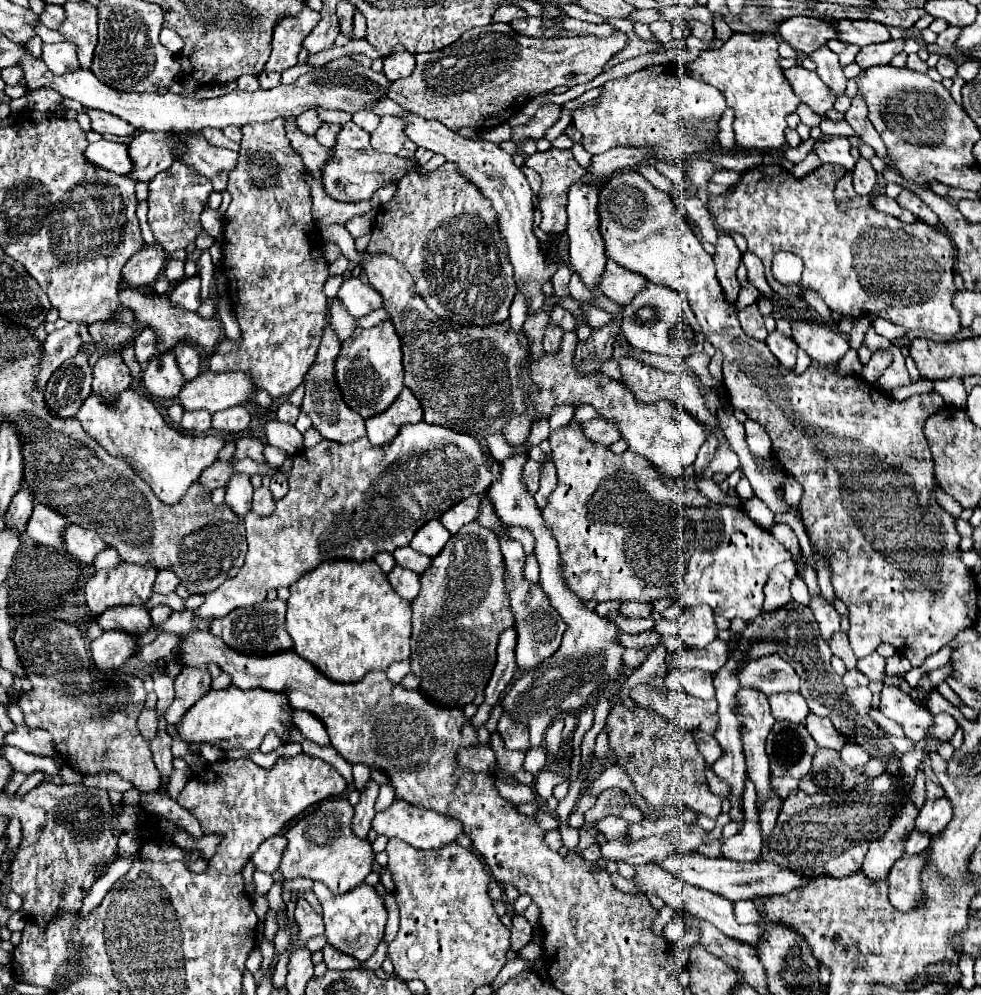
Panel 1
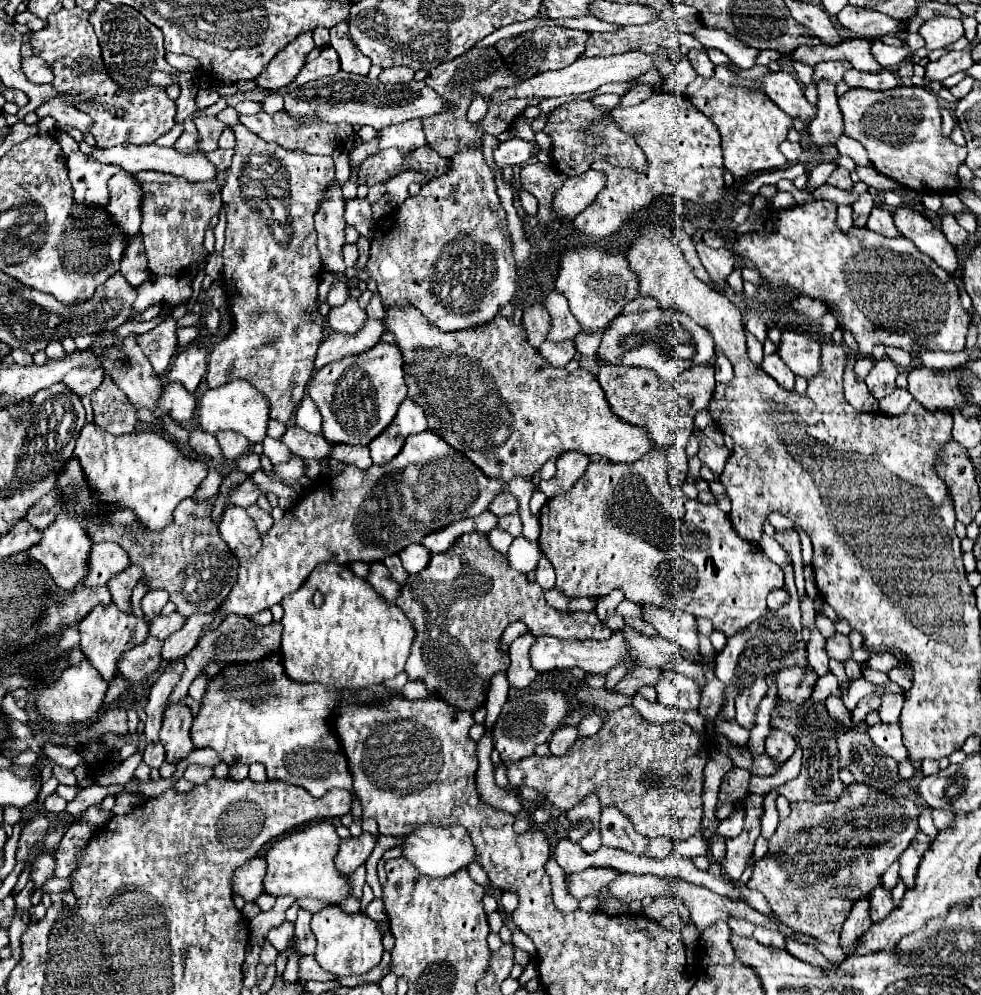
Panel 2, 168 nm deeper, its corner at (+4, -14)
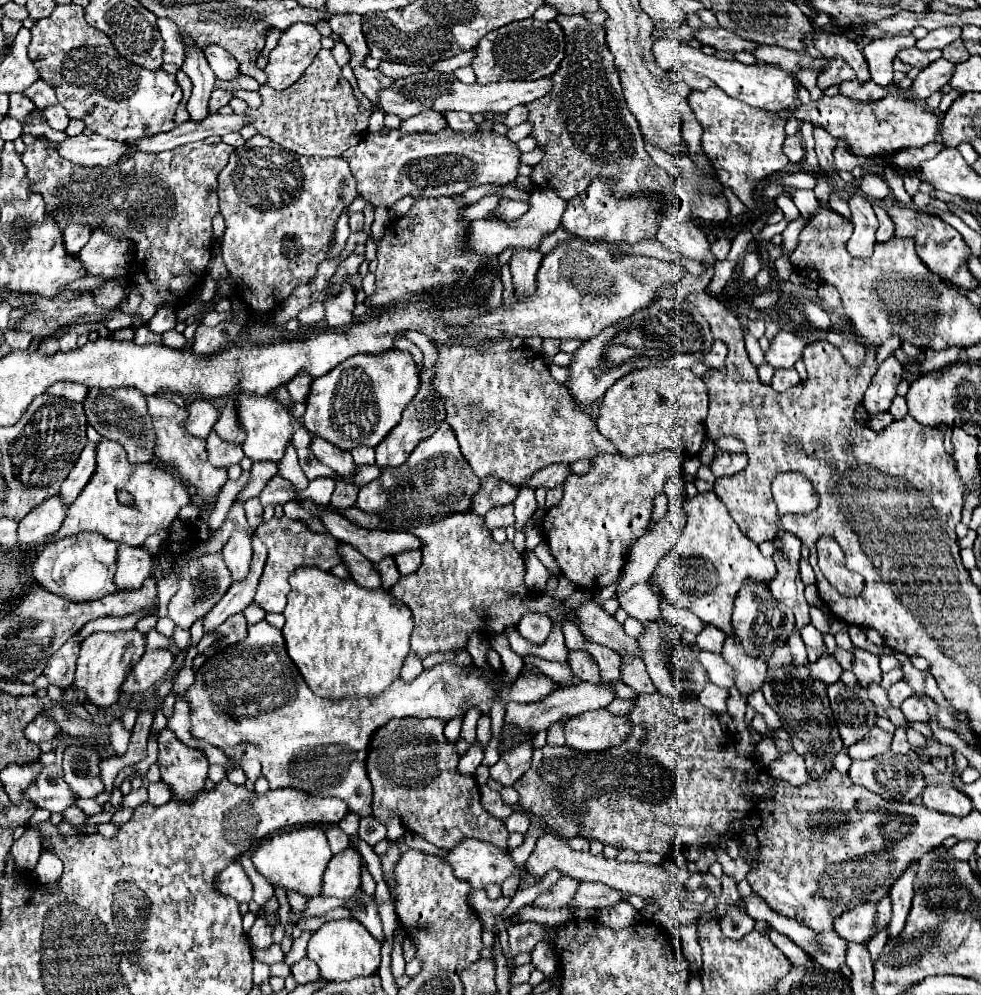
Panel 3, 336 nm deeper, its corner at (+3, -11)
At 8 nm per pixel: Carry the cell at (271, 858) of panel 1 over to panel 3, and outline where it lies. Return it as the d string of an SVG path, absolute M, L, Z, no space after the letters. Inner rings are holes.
M230 863L218 877L218 883L216 883L216 889L220 893L226 893L230 895L232 899L236 899L238 903L246 903L252 899L252 881L248 879L248 875L244 873L242 865L238 863Z

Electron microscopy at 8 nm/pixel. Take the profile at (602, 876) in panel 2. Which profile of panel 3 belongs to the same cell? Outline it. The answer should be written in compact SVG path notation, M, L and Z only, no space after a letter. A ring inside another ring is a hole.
M562 877L552 889L542 893L534 905L542 909L564 909L570 905L570 897L576 893L580 881L574 881L574 877Z

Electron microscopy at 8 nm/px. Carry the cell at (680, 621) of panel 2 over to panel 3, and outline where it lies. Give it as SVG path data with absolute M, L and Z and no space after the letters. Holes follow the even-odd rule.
M648 583L632 585L628 591L620 593L616 597L620 601L620 607L634 619L642 621L644 625L656 619L662 619L660 613L660 597L650 589Z

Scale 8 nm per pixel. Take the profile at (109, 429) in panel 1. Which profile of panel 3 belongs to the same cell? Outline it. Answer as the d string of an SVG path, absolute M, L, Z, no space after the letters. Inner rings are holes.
M102 437L96 443L96 461L98 461L98 469L94 471L94 477L90 477L88 485L82 489L78 499L70 505L66 519L58 529L58 533L54 533L52 541L68 535L76 535L80 531L96 531L108 537L110 541L140 547L148 535L158 533L164 527L168 529L170 523L176 519L178 511L190 503L188 487L182 481L178 481L172 473L160 469L154 463L146 463L146 465L130 463L122 445L114 441L106 441ZM132 469L140 469L138 477L136 471ZM118 491L128 491L134 499L134 505L120 505L116 497Z

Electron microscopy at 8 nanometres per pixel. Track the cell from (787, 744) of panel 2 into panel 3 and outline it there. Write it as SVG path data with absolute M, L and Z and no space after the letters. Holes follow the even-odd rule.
M794 749L788 753L778 751L778 757L768 765L768 773L772 777L780 777L780 781L786 781L790 785L802 785L808 781L804 759Z

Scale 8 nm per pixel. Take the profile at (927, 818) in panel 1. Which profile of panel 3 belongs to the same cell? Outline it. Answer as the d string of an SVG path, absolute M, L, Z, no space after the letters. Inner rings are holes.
M914 861L914 865L910 865L910 869L906 869L906 873L902 873L902 877L898 877L898 881L890 889L892 919L890 919L890 935L888 935L888 939L896 937L904 929L906 917L910 913L912 899L914 899L914 877L918 873L918 865L920 863Z

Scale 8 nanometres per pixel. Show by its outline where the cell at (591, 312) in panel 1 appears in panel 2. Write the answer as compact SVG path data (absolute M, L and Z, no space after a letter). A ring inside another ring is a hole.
M599 364L597 380L617 418L621 418L627 424L647 428L649 440L655 446L673 446L673 444L685 446L689 436L693 434L695 414L707 408L713 388L715 388L711 366L695 366L693 370L703 372L703 376L695 376L691 380L691 392L689 390L683 392L679 384L675 382L661 380L649 368L621 368L621 366L611 366L611 364Z

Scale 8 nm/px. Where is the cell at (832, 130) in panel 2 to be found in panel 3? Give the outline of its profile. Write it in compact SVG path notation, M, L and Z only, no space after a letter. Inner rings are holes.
M814 129L814 139L816 139L816 155L818 155L818 163L822 171L830 171L832 169L832 151L836 145L836 137L830 137L830 133L826 133L826 129Z

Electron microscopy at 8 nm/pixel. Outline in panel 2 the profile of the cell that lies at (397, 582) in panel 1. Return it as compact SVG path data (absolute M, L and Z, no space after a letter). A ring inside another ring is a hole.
M371 562L369 564L369 576L367 576L369 586L387 602L393 602L401 586L389 576L389 570L385 568L383 562Z

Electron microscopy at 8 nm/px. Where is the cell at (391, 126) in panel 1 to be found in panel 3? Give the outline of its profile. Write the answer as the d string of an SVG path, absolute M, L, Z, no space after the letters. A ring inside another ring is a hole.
M422 111L406 121L402 121L402 127L400 131L402 133L432 133L432 131L440 131L446 127L446 121L444 121L444 115L436 113L436 111Z

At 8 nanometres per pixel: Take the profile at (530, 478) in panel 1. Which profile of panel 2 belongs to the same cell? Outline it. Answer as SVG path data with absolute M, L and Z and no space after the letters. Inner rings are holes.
M501 492L493 498L493 502L489 504L489 512L493 512L495 516L505 516L505 514L515 514L517 512L517 500L513 498L513 494L509 492Z

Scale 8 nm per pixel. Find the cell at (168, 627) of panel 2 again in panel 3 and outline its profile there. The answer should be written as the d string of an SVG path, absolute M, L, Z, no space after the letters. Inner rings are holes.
M174 627L172 641L174 641L174 645L176 645L178 649L186 649L186 647L188 647L188 643L190 643L190 633L188 633L188 631L184 631L184 629Z

